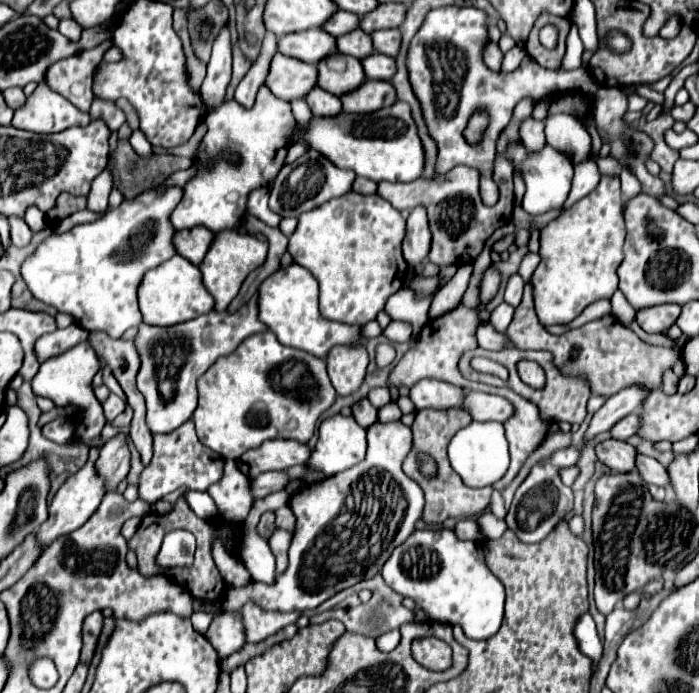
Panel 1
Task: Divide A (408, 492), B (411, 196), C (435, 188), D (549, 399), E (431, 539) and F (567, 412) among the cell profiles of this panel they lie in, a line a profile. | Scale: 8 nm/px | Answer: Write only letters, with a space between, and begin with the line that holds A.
A
B C
D F
E

